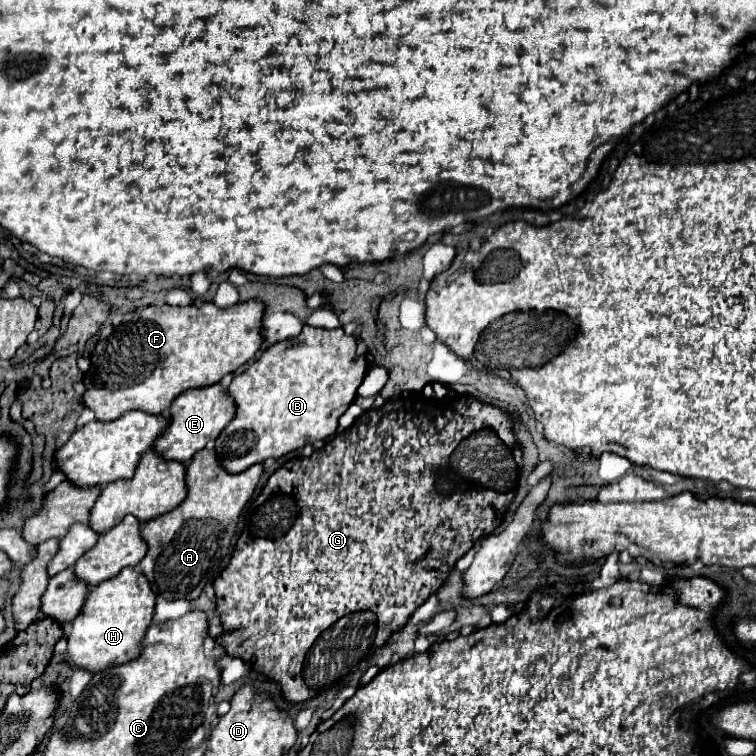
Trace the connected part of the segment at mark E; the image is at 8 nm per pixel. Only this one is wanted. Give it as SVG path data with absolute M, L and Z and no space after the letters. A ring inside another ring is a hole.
M222 384L186 390L172 402L172 406L170 406L172 424L156 440L154 450L166 460L188 462L188 460L192 460L192 456L196 452L200 452L202 448L212 444L220 436L220 432L226 428L226 424L232 422L234 414L236 414L236 404Z

